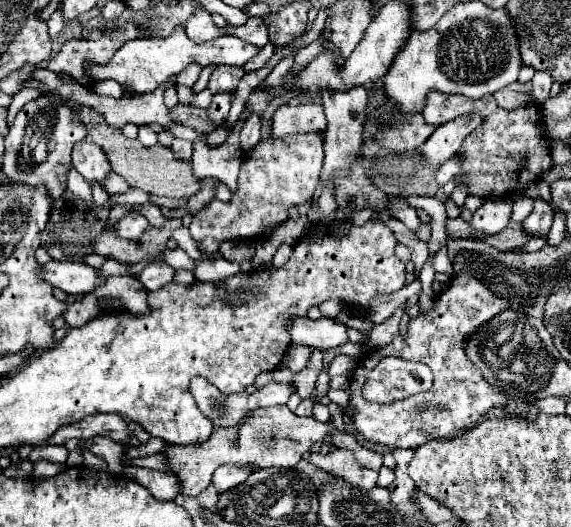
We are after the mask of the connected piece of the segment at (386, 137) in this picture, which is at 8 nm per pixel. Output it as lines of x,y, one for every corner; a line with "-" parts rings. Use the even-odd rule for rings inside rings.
372,81
368,85
368,107
366,107
366,127
362,131
362,139
368,139
368,137
374,137
380,145
380,149
386,149
386,151
394,151
394,153
400,153
400,151
415,151
420,145
426,143
426,139
434,133
434,125
428,125
422,117
420,111
414,111
414,113
404,113
398,109
398,105
388,99
386,101
386,93
382,91
382,81

